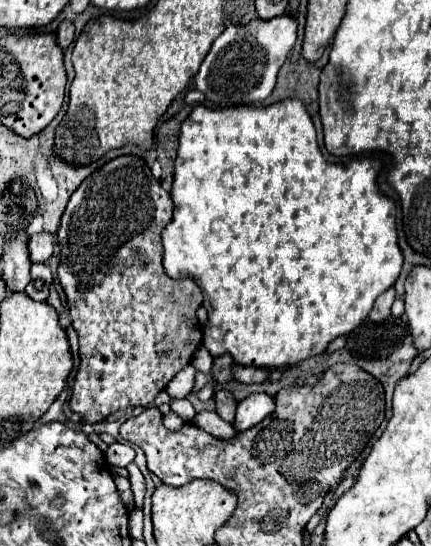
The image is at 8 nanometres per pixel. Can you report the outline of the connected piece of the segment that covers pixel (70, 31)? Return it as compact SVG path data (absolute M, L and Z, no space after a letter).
M62 21L56 35L58 35L58 45L62 49L66 49L72 43L72 39L74 39L74 25L72 25L72 21Z

